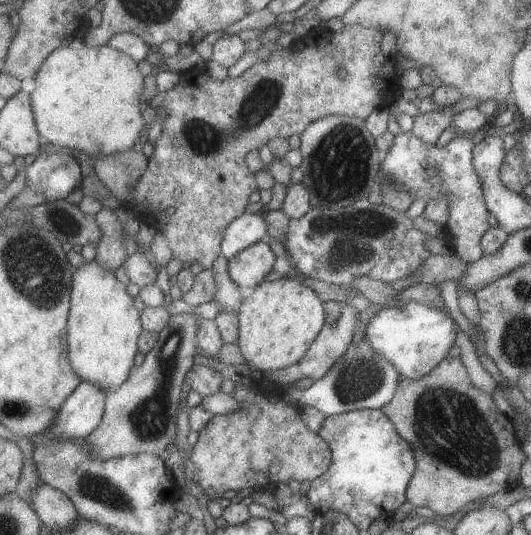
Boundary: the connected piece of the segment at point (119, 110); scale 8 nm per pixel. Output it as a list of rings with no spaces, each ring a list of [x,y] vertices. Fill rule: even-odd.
[[[69,45],[51,53],[35,75],[35,89],[29,94],[35,124],[41,139],[55,146],[76,149],[93,158],[97,155],[118,153],[132,149],[141,137],[145,121],[140,103],[144,99],[144,77],[138,63],[129,55],[109,47],[87,46],[73,49]]]

